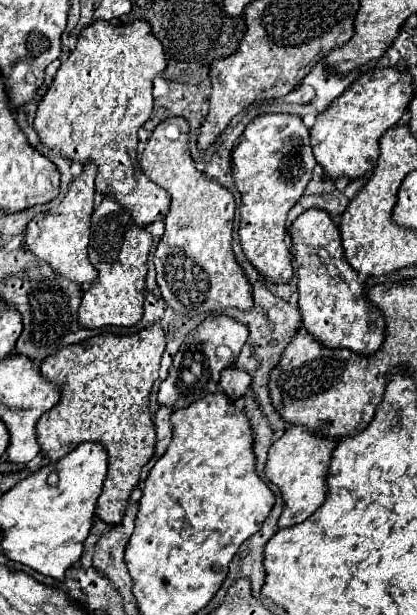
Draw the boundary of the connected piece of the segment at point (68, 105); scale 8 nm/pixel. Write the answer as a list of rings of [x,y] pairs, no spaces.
[[[99,19],[81,31],[77,47],[39,103],[33,123],[45,147],[59,149],[79,163],[93,159],[99,167],[97,191],[129,209],[139,227],[163,219],[169,211],[169,193],[153,185],[137,161],[137,131],[151,115],[153,79],[165,65],[163,45],[151,35],[147,21],[111,25]]]

